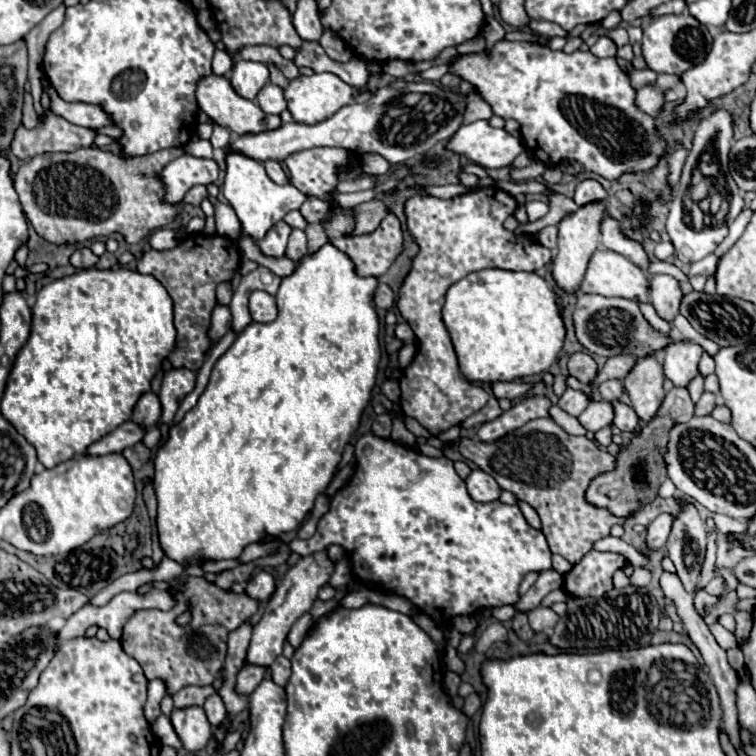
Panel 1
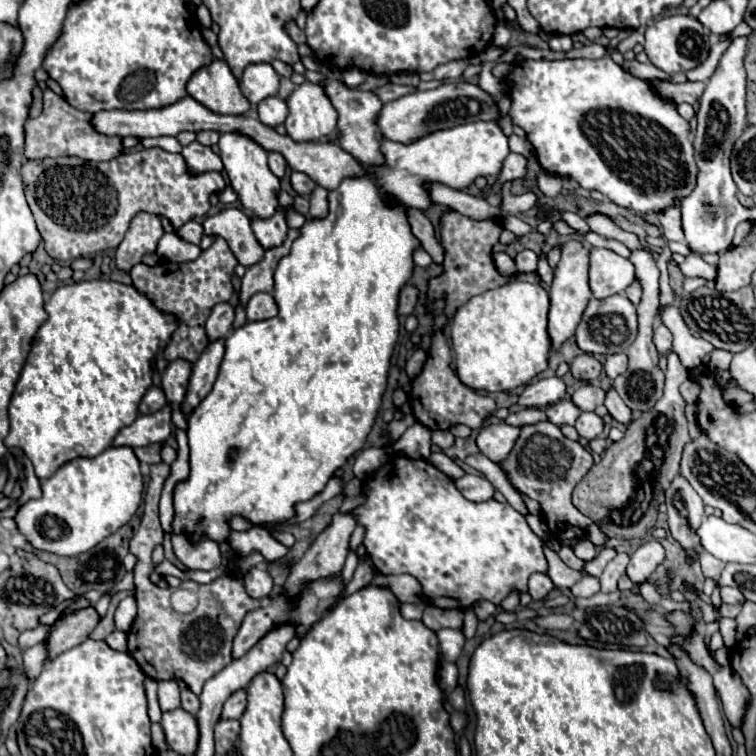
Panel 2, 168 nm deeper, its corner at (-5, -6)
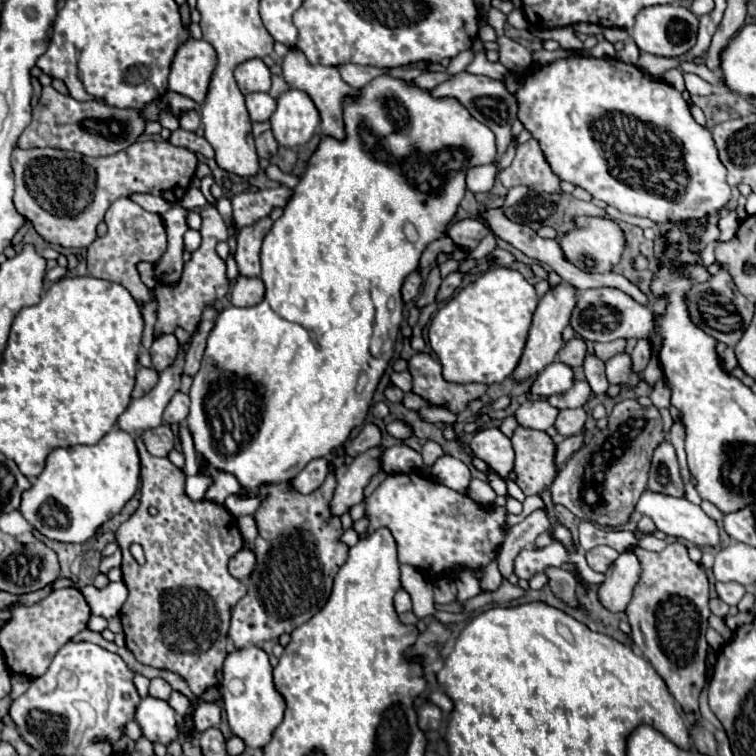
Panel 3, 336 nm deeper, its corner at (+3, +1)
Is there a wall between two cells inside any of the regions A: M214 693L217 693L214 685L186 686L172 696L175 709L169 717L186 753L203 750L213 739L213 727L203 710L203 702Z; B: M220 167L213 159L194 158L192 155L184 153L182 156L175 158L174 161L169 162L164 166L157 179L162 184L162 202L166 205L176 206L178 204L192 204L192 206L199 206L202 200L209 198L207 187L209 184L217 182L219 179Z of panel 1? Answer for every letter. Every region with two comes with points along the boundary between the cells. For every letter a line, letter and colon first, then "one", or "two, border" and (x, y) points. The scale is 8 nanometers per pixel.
A: two, border (202, 707), (199, 705), (189, 705), (185, 708), (175, 709)
B: two, border (205, 186), (201, 184), (194, 185), (185, 194), (182, 200), (183, 203)

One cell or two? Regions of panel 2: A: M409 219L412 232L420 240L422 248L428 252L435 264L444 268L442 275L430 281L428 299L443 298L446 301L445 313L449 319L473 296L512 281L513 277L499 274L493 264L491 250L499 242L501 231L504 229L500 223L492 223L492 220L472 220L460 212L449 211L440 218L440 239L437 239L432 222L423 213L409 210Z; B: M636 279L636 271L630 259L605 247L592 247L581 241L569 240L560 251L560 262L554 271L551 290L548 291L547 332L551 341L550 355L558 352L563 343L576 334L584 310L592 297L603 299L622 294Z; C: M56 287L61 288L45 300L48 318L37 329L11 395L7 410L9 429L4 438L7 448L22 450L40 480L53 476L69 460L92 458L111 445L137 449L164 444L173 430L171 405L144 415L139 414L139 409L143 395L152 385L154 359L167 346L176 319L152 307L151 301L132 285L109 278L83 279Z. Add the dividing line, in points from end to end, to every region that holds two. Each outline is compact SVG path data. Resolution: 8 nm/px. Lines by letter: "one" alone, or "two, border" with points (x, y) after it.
A: two, border (440, 239), (439, 242), (445, 253), (442, 264)
B: two, border (589, 246), (587, 252), (587, 283), (593, 296)
C: two, border (139, 414), (129, 425), (123, 427), (116, 434), (113, 438), (113, 444)

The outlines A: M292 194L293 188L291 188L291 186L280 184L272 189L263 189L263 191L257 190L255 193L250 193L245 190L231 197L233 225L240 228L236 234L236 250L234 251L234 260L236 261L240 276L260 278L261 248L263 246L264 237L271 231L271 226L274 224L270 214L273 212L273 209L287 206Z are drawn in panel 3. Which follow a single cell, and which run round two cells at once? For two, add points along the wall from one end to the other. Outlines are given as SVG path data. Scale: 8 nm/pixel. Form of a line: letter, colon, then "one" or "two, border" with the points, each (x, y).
A: two, border (269, 217), (264, 216), (253, 224), (240, 228)

